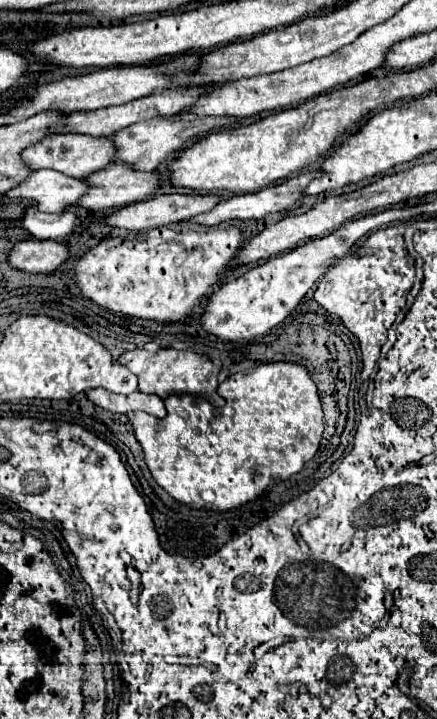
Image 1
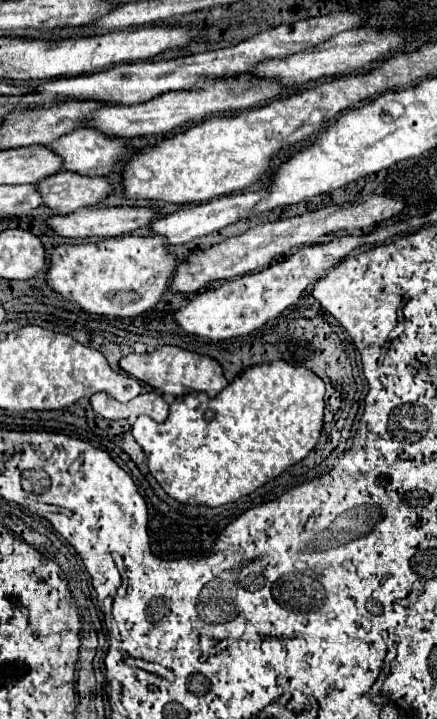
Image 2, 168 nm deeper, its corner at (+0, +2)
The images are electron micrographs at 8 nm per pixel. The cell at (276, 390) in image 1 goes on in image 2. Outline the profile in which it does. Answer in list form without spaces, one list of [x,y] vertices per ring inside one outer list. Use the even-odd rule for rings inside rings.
[[[287,362],[257,364],[213,398],[207,394],[179,396],[171,404],[169,418],[161,424],[149,416],[139,416],[133,424],[133,436],[147,456],[149,472],[171,498],[181,504],[219,507],[255,492],[315,448],[323,428],[323,396],[323,380],[303,366],[289,366]]]

